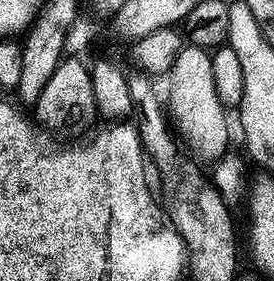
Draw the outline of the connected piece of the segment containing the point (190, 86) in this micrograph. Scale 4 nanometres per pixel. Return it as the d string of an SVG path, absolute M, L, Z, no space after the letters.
M190 44L183 45L177 52L175 62L169 71L169 79L171 78L171 106L169 102L170 113L177 119L181 120L182 128L191 136L195 146L200 152L211 158L210 160L218 160L228 153L229 146L227 141L230 140L231 134L227 131L227 114L228 111L221 104L221 100L217 96L217 84L213 82L213 64L211 63L211 54L206 50L202 50L200 46Z

